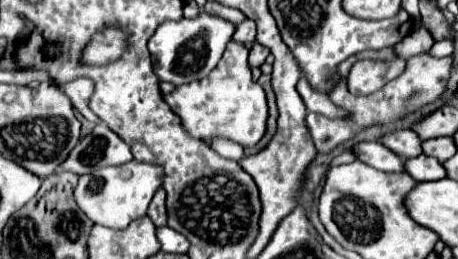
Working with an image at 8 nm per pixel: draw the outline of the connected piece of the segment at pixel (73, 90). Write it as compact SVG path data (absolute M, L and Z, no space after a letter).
M81 77L59 86L69 97L72 104L88 121L101 121L89 108L89 99L94 91L94 83L89 78Z

